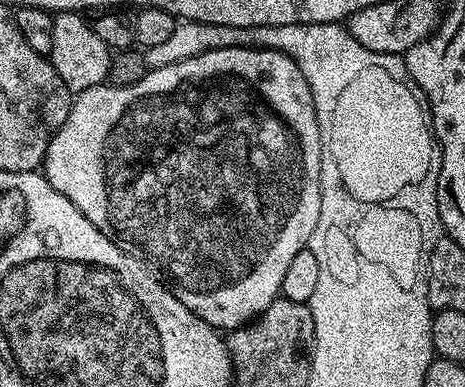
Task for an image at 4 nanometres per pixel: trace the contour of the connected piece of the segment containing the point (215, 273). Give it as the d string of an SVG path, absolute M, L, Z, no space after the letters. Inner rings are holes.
M255 46L219 48L215 52L203 52L203 56L184 58L175 64L167 64L158 70L149 70L138 82L130 86L114 86L112 84L92 86L80 91L72 99L69 115L63 120L61 127L53 133L53 138L49 141L49 147L45 150L43 173L46 180L51 184L51 188L55 188L55 192L63 192L63 196L67 196L67 200L71 200L71 204L75 204L75 208L79 208L79 212L83 212L83 216L87 216L87 220L91 220L91 224L95 224L95 228L99 232L103 232L108 238L112 238L114 242L122 247L138 246L142 250L140 253L154 267L157 265L169 277L169 282L167 281L168 289L173 297L178 298L192 314L197 315L202 322L216 328L218 331L232 332L237 327L253 321L258 314L264 312L279 297L281 285L283 284L283 275L287 273L287 264L291 264L291 259L295 257L295 252L306 249L311 232L315 232L315 224L319 224L319 212L321 211L321 137L319 136L319 124L315 120L311 88L307 84L307 80L303 80L303 72L299 72L299 68L295 64L295 60L291 60L291 56L287 56L282 50L267 50Z

